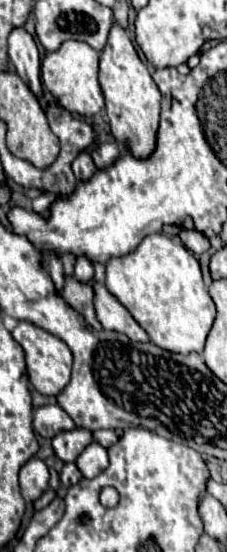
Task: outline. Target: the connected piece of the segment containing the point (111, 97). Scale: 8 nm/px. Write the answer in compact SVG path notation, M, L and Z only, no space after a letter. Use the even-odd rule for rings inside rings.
M118 24L112 26L108 44L100 56L100 86L106 98L108 124L116 142L130 148L138 160L144 160L154 152L158 138L158 120L160 120L160 90L152 80L148 68L138 58L128 34Z

